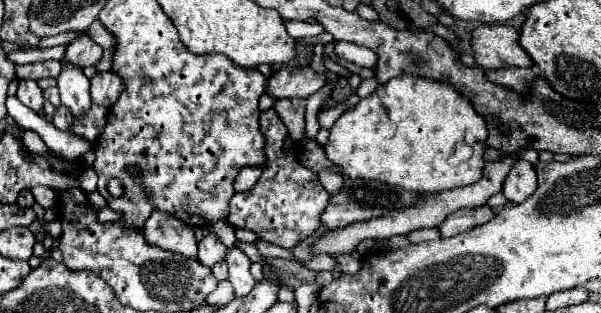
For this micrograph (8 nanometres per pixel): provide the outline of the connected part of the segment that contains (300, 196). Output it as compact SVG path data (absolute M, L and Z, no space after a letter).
M274 108L260 114L260 130L266 136L264 150L268 156L268 164L264 166L262 176L252 190L234 194L234 198L230 200L228 224L234 228L252 230L260 240L290 250L320 228L320 216L326 208L326 202L330 202L330 194L318 182L318 174L300 164L294 150L284 150L288 130Z

